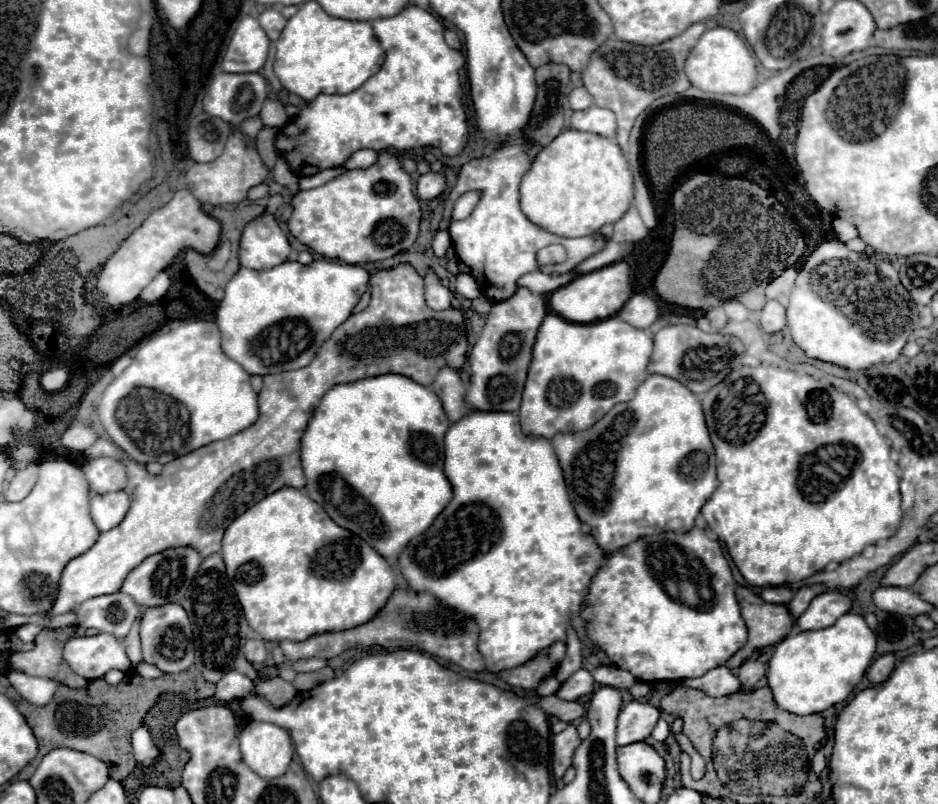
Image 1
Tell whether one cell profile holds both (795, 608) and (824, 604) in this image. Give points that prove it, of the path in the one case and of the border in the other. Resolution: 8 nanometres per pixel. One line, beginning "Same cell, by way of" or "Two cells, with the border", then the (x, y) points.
Two cells, with the border (795, 619), (798, 619), (806, 611), (806, 608), (808, 608), (816, 596), (827, 591), (828, 588)

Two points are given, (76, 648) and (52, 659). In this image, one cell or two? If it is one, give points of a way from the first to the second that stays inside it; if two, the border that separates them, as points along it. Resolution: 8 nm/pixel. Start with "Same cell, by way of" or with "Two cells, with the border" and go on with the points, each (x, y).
Two cells, with the border (82, 636), (73, 637), (71, 640), (68, 640), (63, 649), (63, 657), (65, 663), (68, 663), (69, 667), (78, 676), (89, 681)

